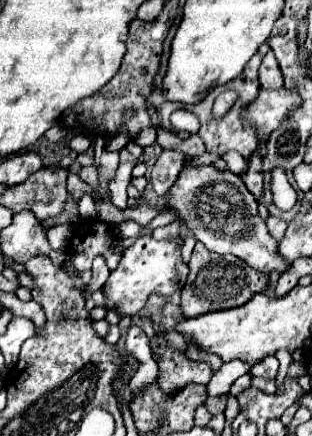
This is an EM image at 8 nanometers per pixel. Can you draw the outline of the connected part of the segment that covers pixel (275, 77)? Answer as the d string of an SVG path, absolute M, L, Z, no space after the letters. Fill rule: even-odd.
M268 50L268 54L264 56L258 74L260 74L260 84L262 86L278 86L278 84L282 84L282 72L280 72L280 66L278 66L272 50Z

